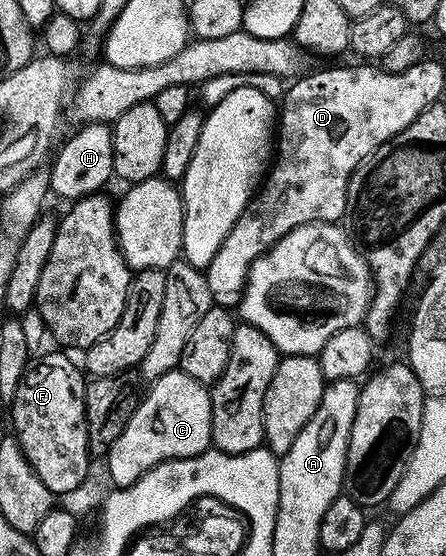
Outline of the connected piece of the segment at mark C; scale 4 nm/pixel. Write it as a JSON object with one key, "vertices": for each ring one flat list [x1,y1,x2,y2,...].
{"vertices":[[171,372,157,378,149,389,104,457,106,470,118,488,136,484,142,474,161,462,194,458,212,446,212,404,208,387,200,384,200,380,192,380,192,376]]}

